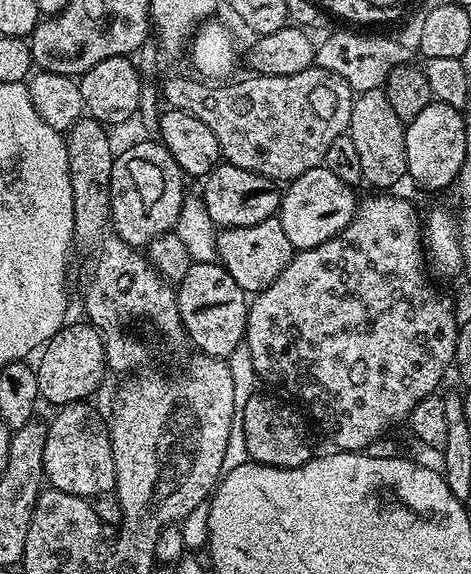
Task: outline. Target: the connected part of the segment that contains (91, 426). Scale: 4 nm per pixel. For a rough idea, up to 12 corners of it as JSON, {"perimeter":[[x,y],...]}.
{"perimeter":[[86,402],[60,406],[47,427],[52,488],[107,497],[111,440]]}

